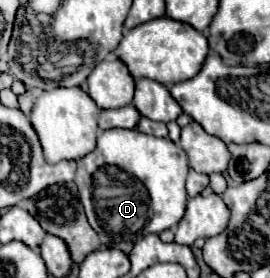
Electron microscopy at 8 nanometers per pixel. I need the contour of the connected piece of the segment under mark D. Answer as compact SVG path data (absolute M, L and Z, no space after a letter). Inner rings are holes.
M106 129L100 133L96 149L78 159L74 183L78 185L80 201L92 229L112 243L130 245L148 233L162 233L164 229L176 227L176 223L184 215L184 207L188 201L188 193L184 187L186 173L188 157L184 149L174 145L168 137L146 135L138 129Z

